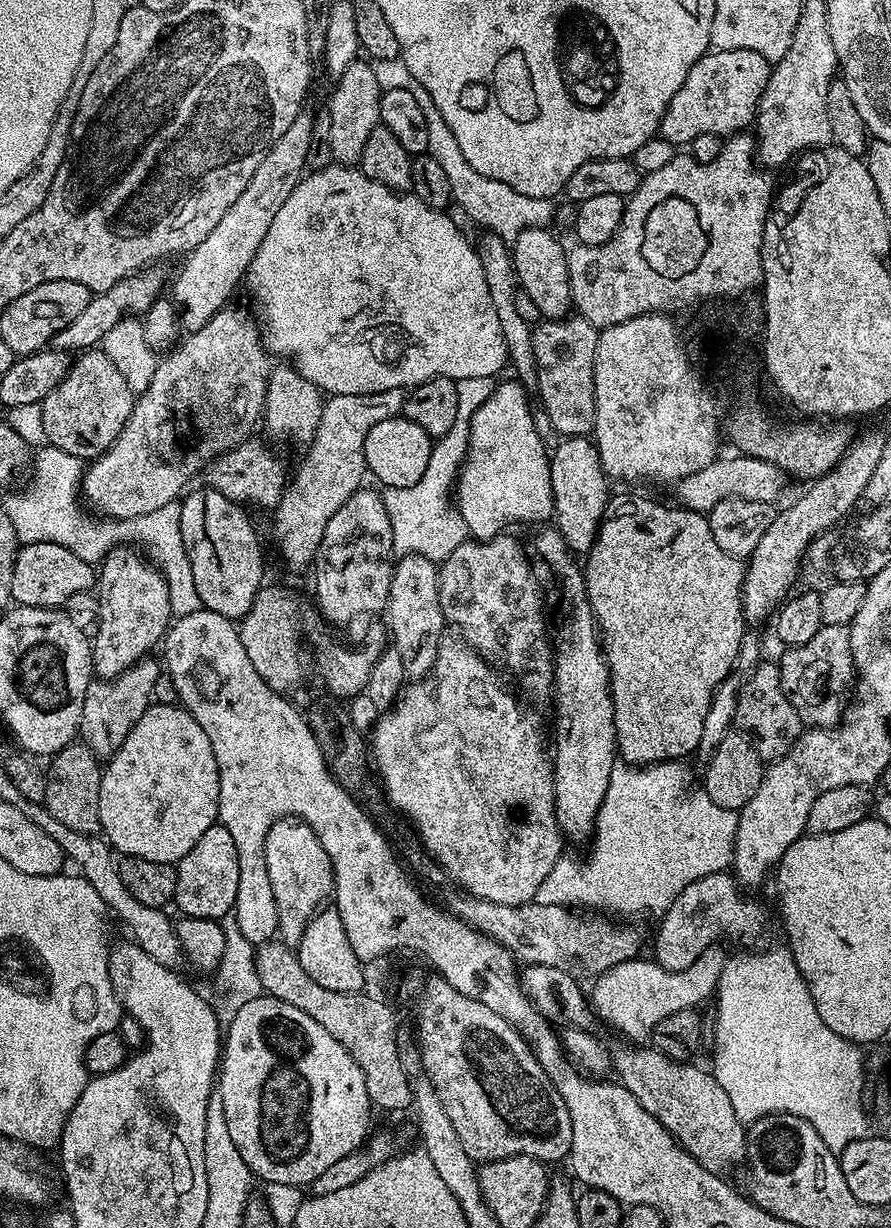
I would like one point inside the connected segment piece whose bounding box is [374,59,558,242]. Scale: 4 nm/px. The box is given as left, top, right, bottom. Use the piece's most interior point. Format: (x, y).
(498, 208)

